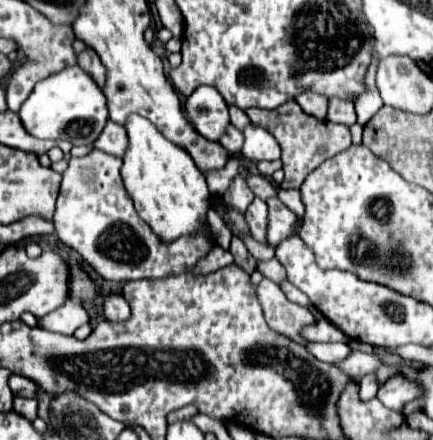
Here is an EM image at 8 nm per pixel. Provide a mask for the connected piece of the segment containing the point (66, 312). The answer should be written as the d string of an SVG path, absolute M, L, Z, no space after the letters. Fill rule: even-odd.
M79 299L67 301L63 305L63 309L55 309L51 313L47 313L39 325L43 329L55 331L55 333L63 333L63 335L73 335L73 331L85 323L89 323L91 317L87 313L87 309L83 307L83 303Z

